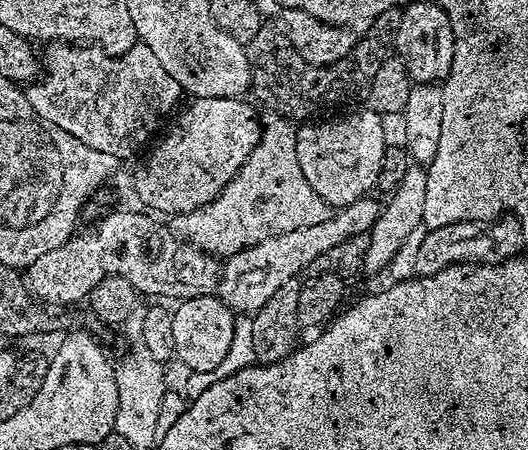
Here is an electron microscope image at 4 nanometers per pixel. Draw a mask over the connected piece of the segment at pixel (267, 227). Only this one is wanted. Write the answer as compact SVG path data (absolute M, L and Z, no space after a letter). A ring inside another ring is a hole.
M283 117L263 124L260 140L239 173L205 207L185 211L173 218L171 230L177 239L207 255L227 257L253 247L271 235L290 233L302 225L318 225L334 214L333 208L310 187L298 165L296 127Z

